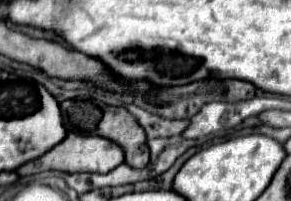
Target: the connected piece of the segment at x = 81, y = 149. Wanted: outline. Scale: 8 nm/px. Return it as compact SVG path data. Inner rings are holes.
M68 132L66 138L56 144L52 150L48 150L44 156L32 160L32 162L26 162L24 166L20 166L16 170L18 176L30 176L30 174L36 174L36 172L42 172L42 170L62 170L62 172L100 172L100 174L106 174L110 170L114 170L114 166L122 164L124 162L124 150L110 142L108 138L102 138L102 136L96 136L96 134L76 134L76 132Z

